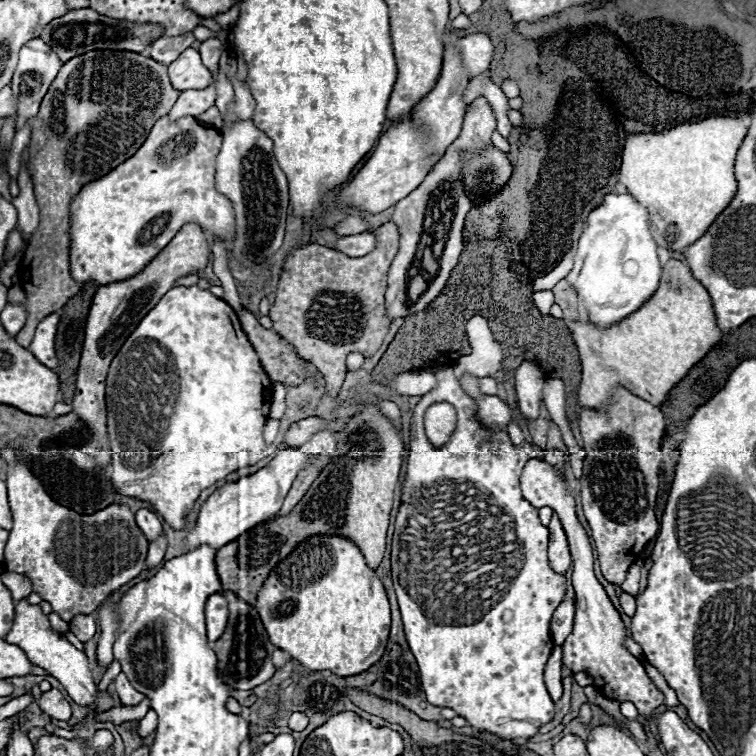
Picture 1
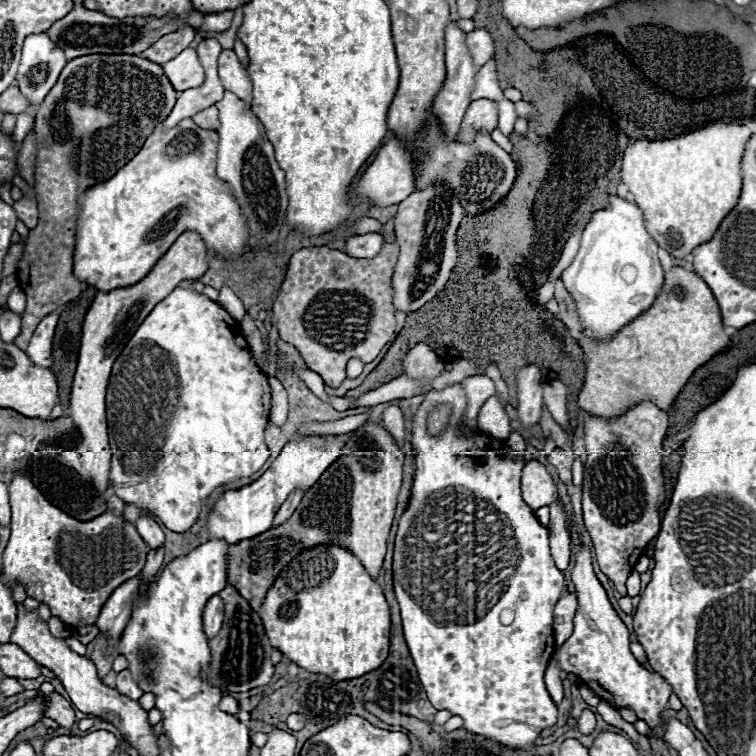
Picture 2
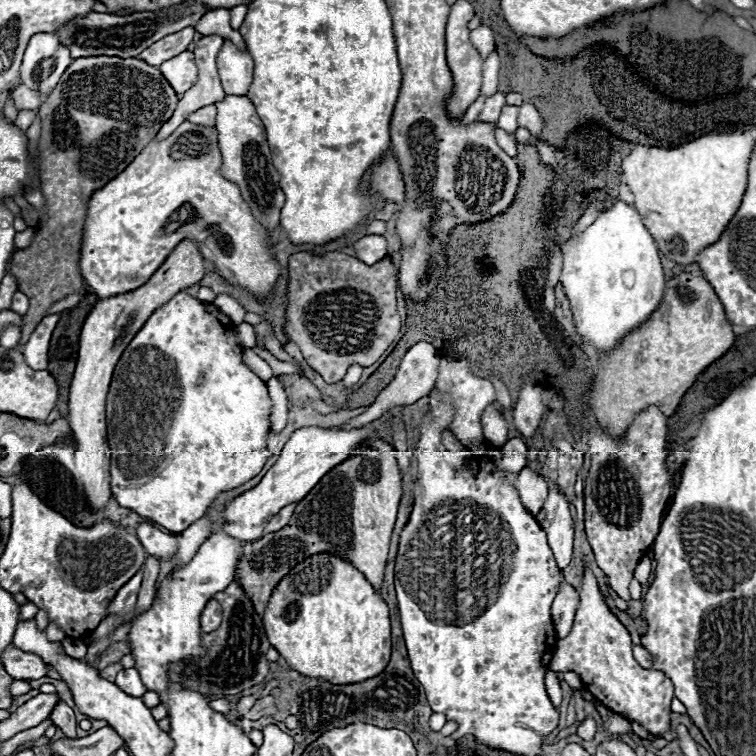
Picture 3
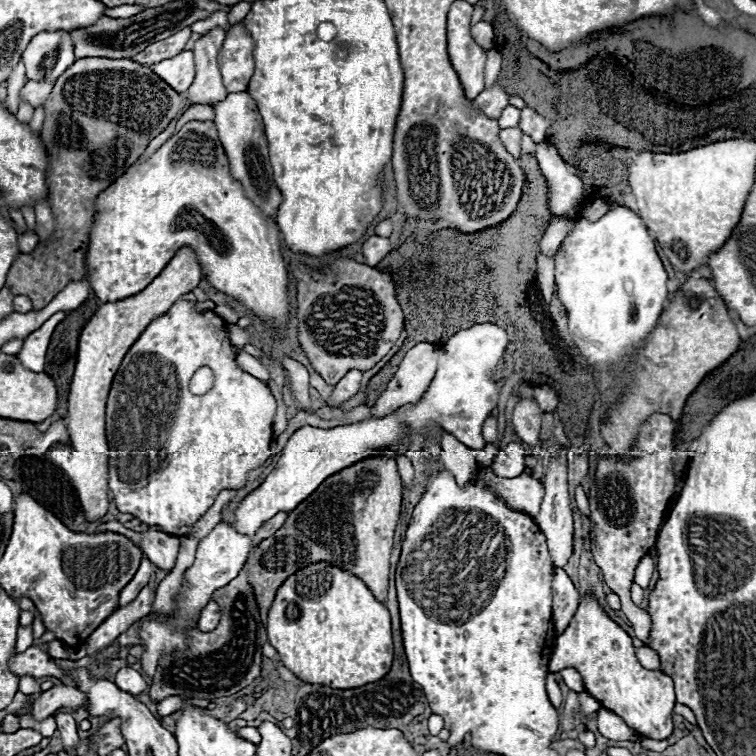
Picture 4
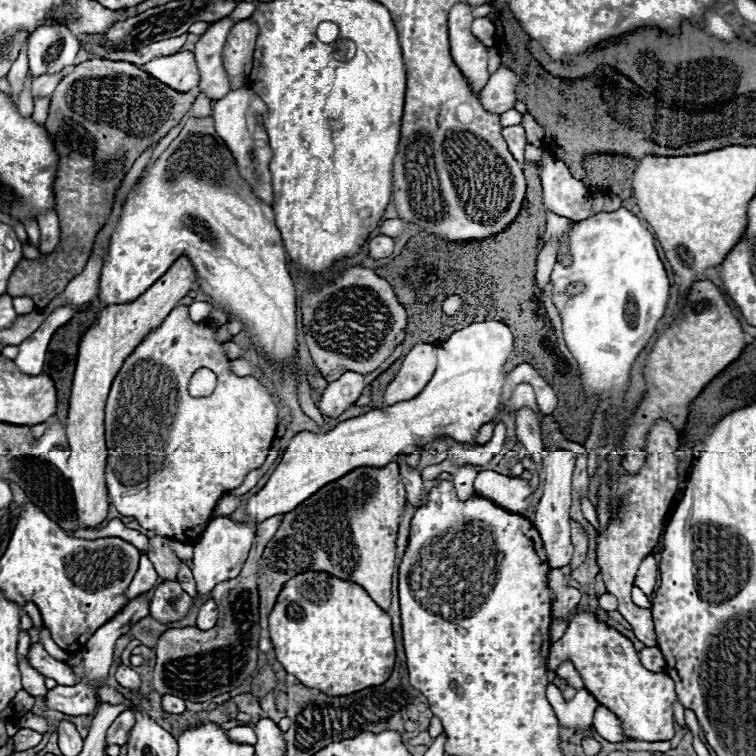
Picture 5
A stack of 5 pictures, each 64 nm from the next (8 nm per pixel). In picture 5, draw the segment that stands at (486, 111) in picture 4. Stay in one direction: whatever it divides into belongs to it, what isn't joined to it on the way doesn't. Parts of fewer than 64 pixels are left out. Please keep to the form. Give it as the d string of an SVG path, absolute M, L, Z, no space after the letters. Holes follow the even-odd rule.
M500 66L498 72L494 72L490 76L488 84L478 94L478 100L482 102L484 110L488 110L492 114L502 114L508 108L514 108L518 84L520 84L520 76L504 66Z

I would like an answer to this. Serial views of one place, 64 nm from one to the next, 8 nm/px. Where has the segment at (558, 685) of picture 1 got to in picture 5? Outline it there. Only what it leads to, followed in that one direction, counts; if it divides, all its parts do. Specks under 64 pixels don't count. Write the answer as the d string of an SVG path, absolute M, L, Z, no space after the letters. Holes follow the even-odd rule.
M548 682L546 694L548 694L548 702L552 704L562 726L582 730L582 732L586 732L590 728L594 712L600 704L585 688L578 690L574 698L567 701L564 700L562 692L552 682Z

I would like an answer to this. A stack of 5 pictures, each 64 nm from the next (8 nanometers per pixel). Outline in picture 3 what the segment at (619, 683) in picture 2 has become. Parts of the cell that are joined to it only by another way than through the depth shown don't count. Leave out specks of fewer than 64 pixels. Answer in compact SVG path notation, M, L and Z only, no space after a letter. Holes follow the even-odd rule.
M588 566L578 570L580 582L580 606L576 610L572 632L558 640L550 670L576 672L584 682L584 688L592 692L604 706L632 722L640 722L648 732L662 736L670 728L670 702L674 698L674 686L660 670L642 668L632 656L632 640L628 630L610 612L604 596L598 588L596 576Z

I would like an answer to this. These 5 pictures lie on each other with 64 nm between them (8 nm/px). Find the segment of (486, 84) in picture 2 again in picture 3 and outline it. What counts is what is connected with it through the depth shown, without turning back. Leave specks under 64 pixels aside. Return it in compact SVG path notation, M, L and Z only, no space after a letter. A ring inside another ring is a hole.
M492 52L482 68L482 88L480 94L484 94L484 88L498 88L498 70L500 70L500 58L496 52Z

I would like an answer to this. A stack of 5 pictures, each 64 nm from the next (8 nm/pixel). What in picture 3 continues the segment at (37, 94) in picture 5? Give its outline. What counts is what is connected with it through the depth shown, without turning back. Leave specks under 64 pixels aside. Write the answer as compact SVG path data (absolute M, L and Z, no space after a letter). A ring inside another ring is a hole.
M18 86L12 94L10 94L16 110L38 110L38 106L42 104L42 96L36 94L34 90L28 90L26 86Z

